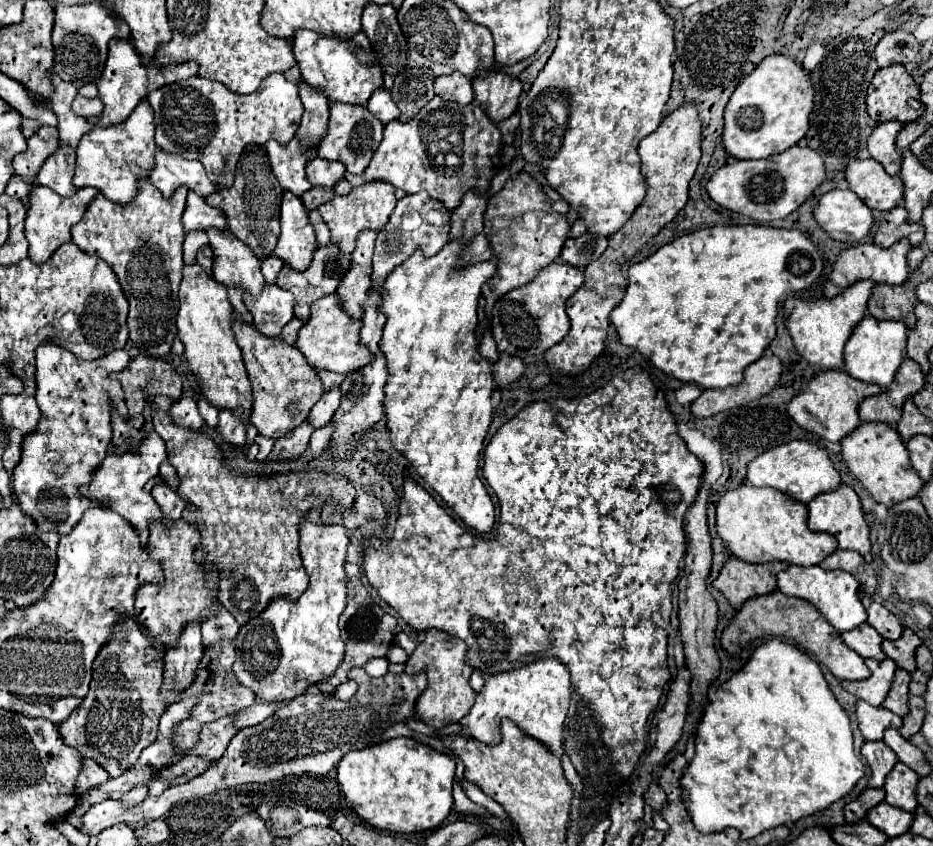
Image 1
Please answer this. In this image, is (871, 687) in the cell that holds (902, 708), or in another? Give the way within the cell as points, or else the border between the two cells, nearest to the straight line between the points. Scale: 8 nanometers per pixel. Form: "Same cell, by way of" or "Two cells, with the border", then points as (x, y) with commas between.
Two cells, with the border (882, 705), (885, 695), (888, 693), (889, 687), (892, 685), (894, 674), (897, 668)

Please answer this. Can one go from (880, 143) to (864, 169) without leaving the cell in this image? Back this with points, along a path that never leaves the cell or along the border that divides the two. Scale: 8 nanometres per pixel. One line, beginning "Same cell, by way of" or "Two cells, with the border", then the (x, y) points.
Two cells, with the border (871, 157), (880, 162), (890, 176), (899, 176)

